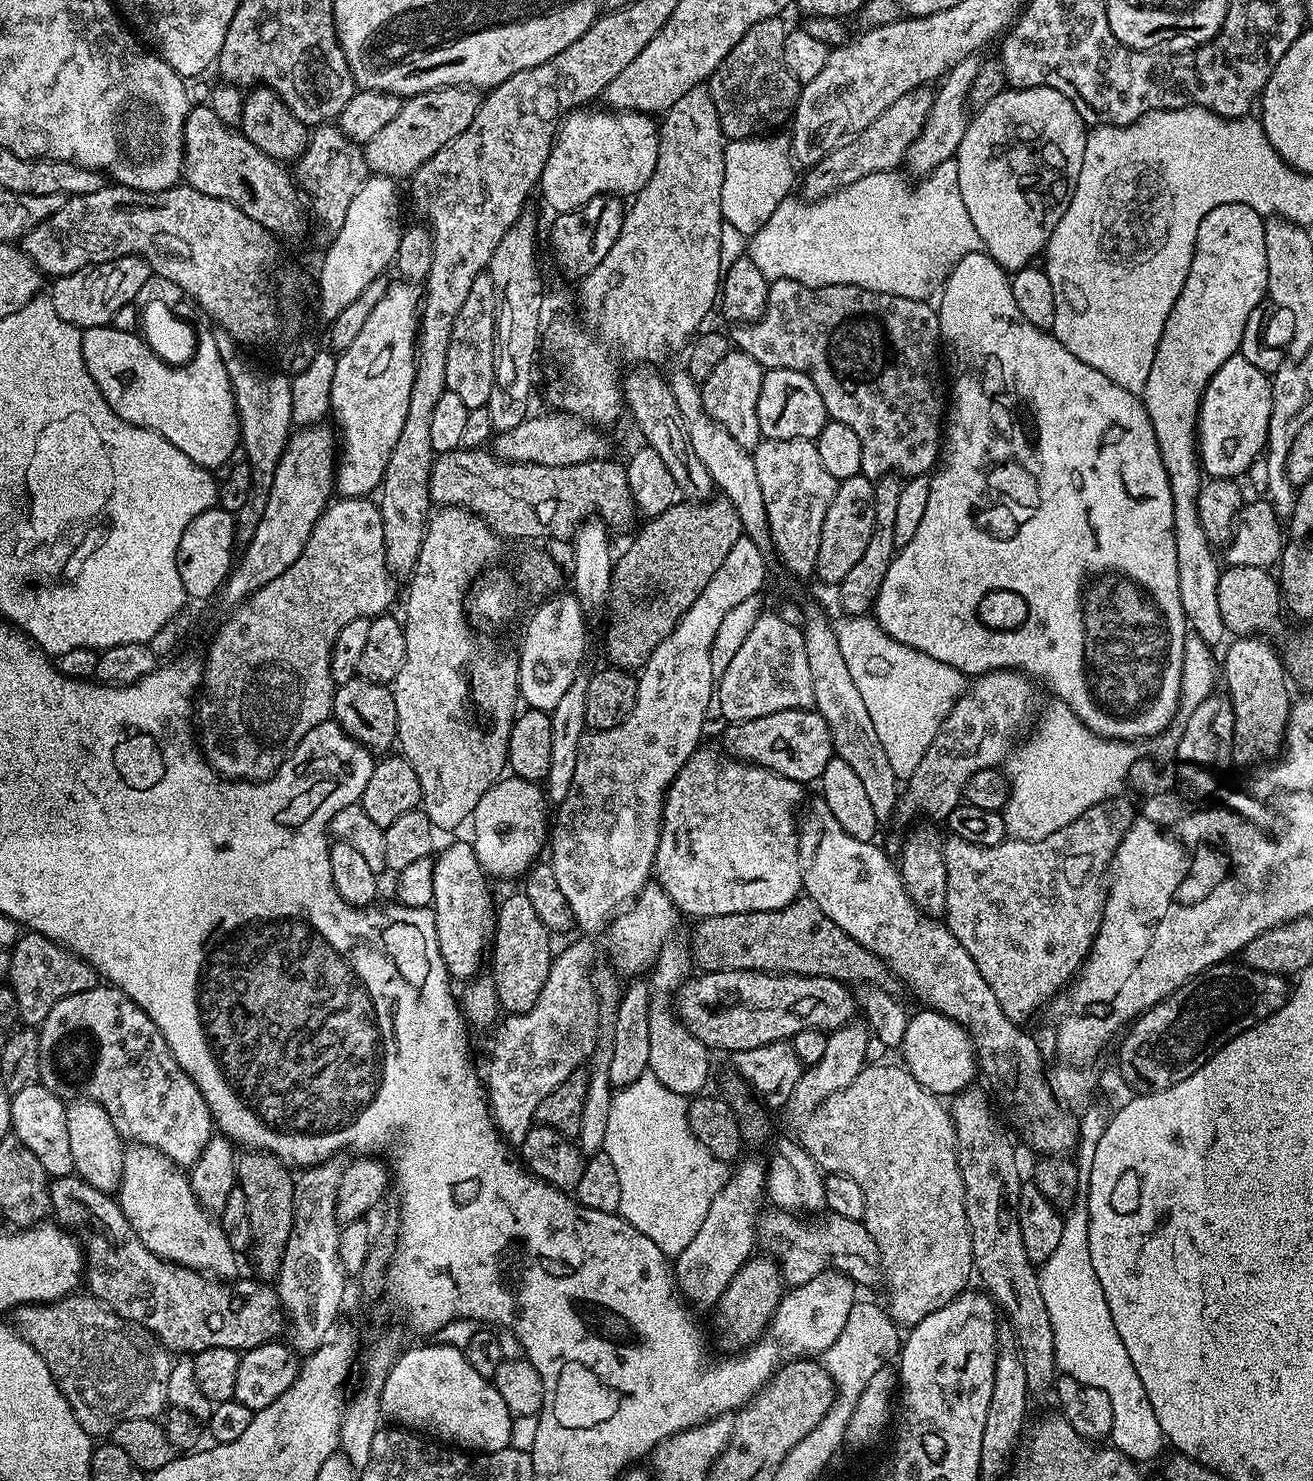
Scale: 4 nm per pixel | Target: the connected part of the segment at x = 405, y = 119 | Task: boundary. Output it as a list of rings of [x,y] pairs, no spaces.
[[[450,86],[435,88],[417,96],[409,96],[401,103],[398,118],[392,119],[370,142],[362,145],[366,166],[369,173],[377,176],[388,176],[397,182],[407,181],[446,142],[458,138],[470,122],[474,122],[474,114],[480,109],[481,93],[475,88]]]

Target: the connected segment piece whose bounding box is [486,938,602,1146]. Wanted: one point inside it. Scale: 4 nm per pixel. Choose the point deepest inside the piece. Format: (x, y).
(533, 1051)

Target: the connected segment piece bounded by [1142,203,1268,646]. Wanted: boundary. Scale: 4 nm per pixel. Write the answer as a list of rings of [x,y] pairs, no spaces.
[[[1238,203],[1214,206],[1214,210],[1210,210],[1210,214],[1202,218],[1202,226],[1198,226],[1194,258],[1190,262],[1190,274],[1186,274],[1182,294],[1178,294],[1178,302],[1174,302],[1174,310],[1170,310],[1170,318],[1166,318],[1162,338],[1154,354],[1154,366],[1150,366],[1150,378],[1146,378],[1146,386],[1142,393],[1144,408],[1154,426],[1154,438],[1162,454],[1162,466],[1166,466],[1170,494],[1174,502],[1174,546],[1178,550],[1178,598],[1182,598],[1182,610],[1185,618],[1188,619],[1189,629],[1200,635],[1211,646],[1216,646],[1216,643],[1226,636],[1222,612],[1218,610],[1218,578],[1222,571],[1222,564],[1219,559],[1216,561],[1212,557],[1214,545],[1206,538],[1206,530],[1202,530],[1202,522],[1198,518],[1198,494],[1202,483],[1202,469],[1198,459],[1196,419],[1200,413],[1202,394],[1210,378],[1216,373],[1218,366],[1226,362],[1226,358],[1239,353],[1242,334],[1246,330],[1246,322],[1250,314],[1259,304],[1265,303],[1268,271],[1266,270],[1264,221],[1265,217],[1250,210],[1250,206]]]

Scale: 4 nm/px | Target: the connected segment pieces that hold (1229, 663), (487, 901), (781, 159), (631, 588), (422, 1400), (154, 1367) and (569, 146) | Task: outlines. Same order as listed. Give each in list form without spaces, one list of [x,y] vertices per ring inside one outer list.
[[[1259,635],[1241,636],[1233,639],[1231,641],[1233,644],[1224,652],[1224,660],[1222,656],[1222,684],[1228,687],[1226,695],[1232,701],[1232,709],[1234,710],[1234,734],[1230,739],[1232,742],[1232,762],[1236,766],[1239,764],[1259,766],[1271,761],[1281,755],[1286,743],[1284,735],[1294,700],[1293,697],[1288,697],[1290,684],[1286,679],[1281,653],[1277,649],[1275,652],[1264,640],[1267,639],[1261,638]]]
[[[467,839],[457,844],[448,844],[435,853],[434,888],[431,910],[434,926],[438,930],[438,950],[453,981],[467,982],[481,971],[480,963],[485,963],[492,938],[496,934],[497,905],[492,904],[484,867],[478,862],[476,852]]]
[[[770,134],[731,140],[724,148],[722,214],[725,223],[737,227],[747,236],[757,232],[774,214],[794,184],[795,161],[792,158],[791,139]]]
[[[709,498],[699,502],[677,502],[666,511],[651,517],[648,524],[632,540],[624,553],[615,557],[612,566],[612,584],[608,592],[607,611],[612,611],[608,620],[608,633],[604,636],[604,648],[608,651],[607,663],[614,668],[639,670],[650,654],[678,626],[682,614],[694,606],[698,594],[706,590],[706,582],[726,562],[726,554],[742,535],[738,512],[728,500]]]
[[[429,1342],[421,1348],[412,1348],[395,1357],[392,1368],[386,1374],[382,1394],[380,1395],[380,1411],[388,1416],[393,1425],[405,1430],[415,1430],[428,1438],[435,1438],[448,1446],[467,1450],[472,1454],[481,1452],[497,1452],[509,1447],[512,1440],[512,1423],[514,1417],[502,1395],[498,1392],[489,1377],[478,1374],[470,1362],[466,1362],[463,1351],[454,1346]]]
[[[91,1294],[80,1295],[65,1296],[63,1300],[50,1304],[24,1304],[11,1313],[10,1320],[13,1320],[11,1320],[11,1323],[16,1331],[20,1333],[20,1337],[26,1342],[30,1342],[30,1346],[34,1346],[34,1350],[38,1350],[38,1354],[42,1354],[42,1358],[48,1367],[48,1373],[56,1380],[56,1387],[62,1390],[66,1402],[70,1402],[70,1410],[74,1410],[74,1418],[78,1418],[82,1430],[86,1430],[89,1436],[93,1438],[99,1438],[99,1436],[107,1437],[114,1430],[114,1426],[118,1426],[130,1418],[146,1418],[151,1420],[159,1417],[169,1407],[166,1386],[170,1383],[170,1370],[174,1361],[173,1353],[169,1352],[167,1346],[153,1332],[146,1330],[146,1326],[135,1324],[133,1320],[122,1319],[117,1312],[107,1308],[102,1301],[97,1300]]]
[[[585,106],[569,112],[556,129],[556,140],[538,185],[539,195],[544,195],[553,213],[581,208],[595,196],[627,198],[631,192],[643,193],[650,174],[656,169],[660,129],[649,113],[592,110]]]

